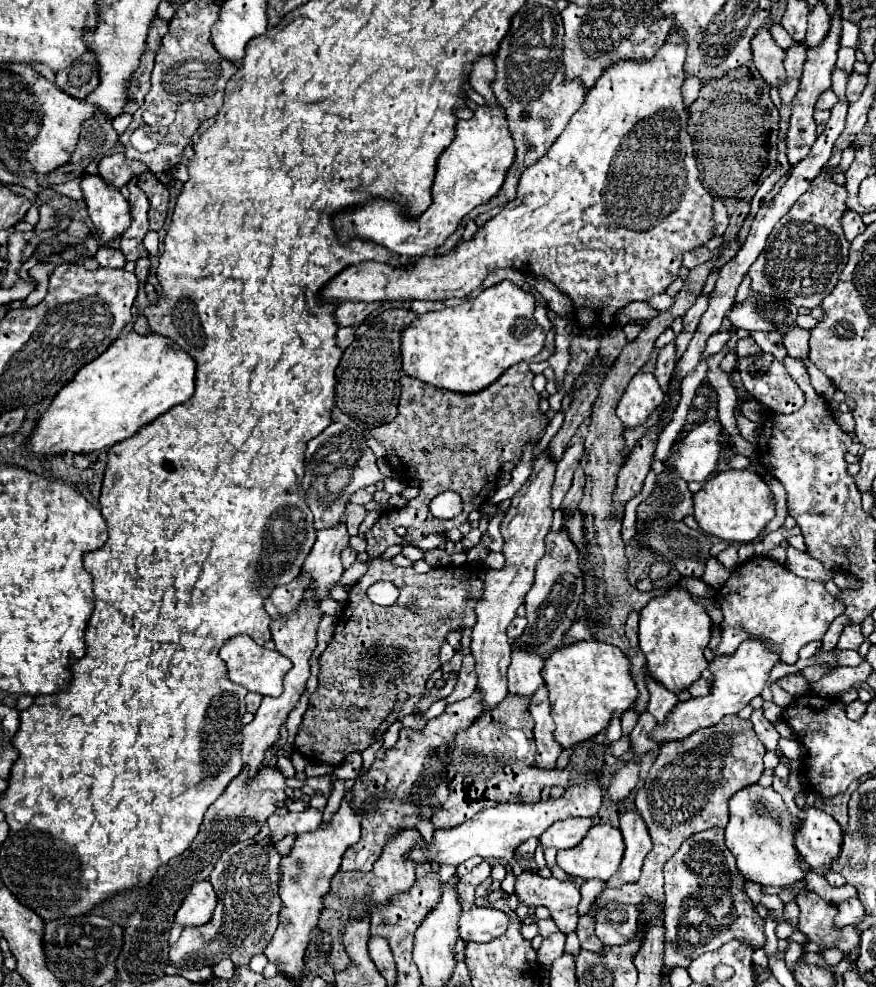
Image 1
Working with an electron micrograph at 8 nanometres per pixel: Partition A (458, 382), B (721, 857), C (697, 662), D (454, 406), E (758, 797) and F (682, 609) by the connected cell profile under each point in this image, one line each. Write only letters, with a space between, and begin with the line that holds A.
A
B
C F
D
E

